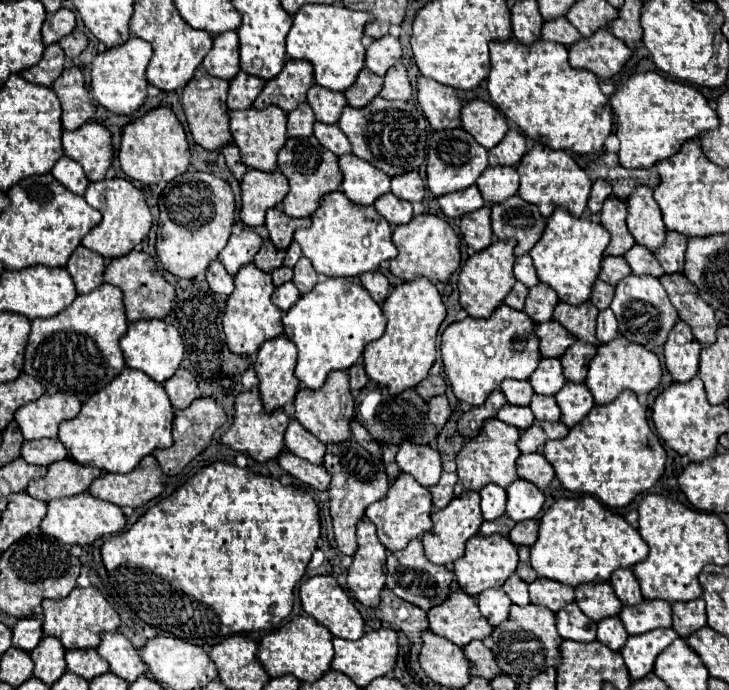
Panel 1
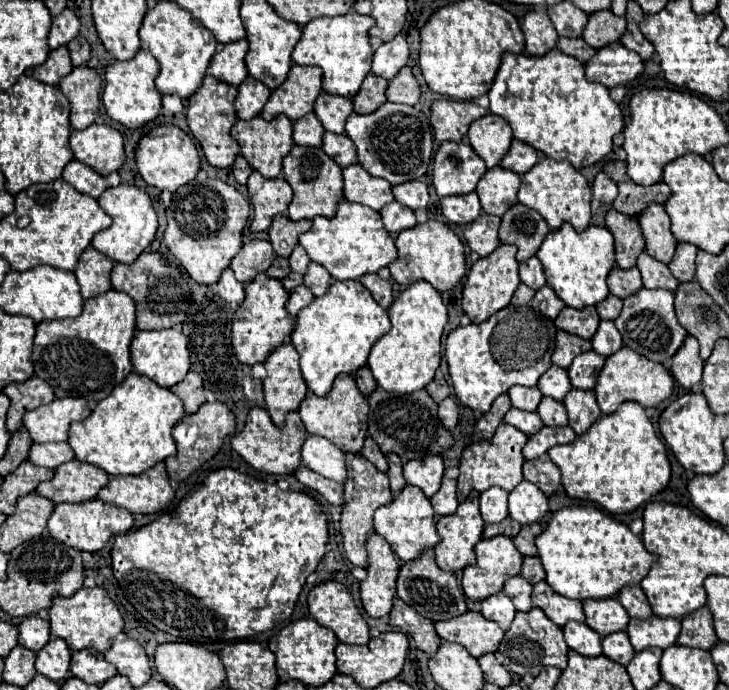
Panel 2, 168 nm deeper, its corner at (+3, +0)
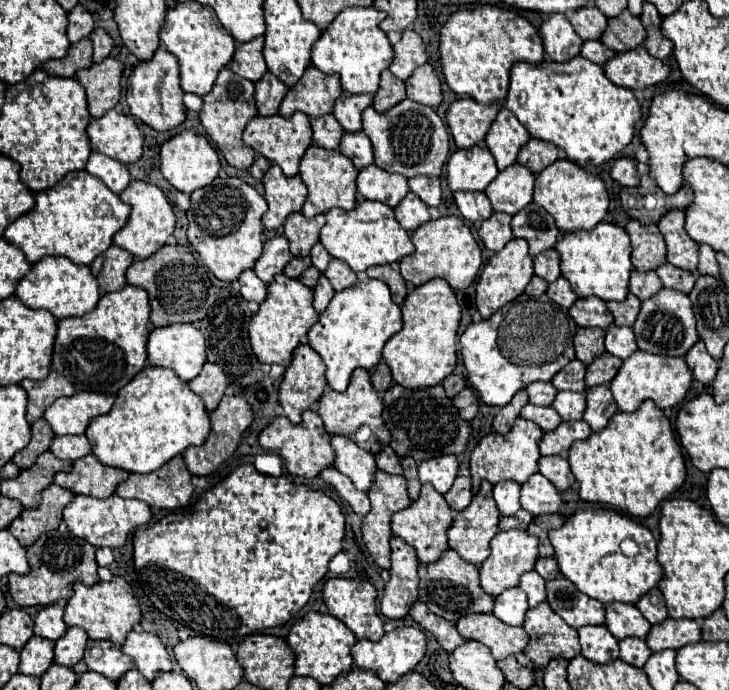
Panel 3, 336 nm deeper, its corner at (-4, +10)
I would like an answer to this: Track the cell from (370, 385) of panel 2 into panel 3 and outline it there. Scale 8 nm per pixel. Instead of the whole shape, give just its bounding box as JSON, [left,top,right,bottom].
[372,360,394,392]

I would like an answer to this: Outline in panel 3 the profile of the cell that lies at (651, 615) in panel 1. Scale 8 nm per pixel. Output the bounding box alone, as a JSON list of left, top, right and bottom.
[646,618,702,652]

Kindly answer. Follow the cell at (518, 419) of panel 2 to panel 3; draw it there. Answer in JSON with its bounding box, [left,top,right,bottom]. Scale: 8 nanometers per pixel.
[520,404,562,432]

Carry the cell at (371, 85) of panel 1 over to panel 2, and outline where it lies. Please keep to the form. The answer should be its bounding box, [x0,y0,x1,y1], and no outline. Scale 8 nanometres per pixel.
[351,74,387,114]

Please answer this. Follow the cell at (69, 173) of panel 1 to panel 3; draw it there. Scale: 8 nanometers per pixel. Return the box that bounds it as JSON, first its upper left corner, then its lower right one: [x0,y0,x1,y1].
[86,152,130,194]

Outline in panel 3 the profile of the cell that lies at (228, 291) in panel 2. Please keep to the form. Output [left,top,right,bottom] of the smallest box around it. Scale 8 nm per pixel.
[240,270,268,304]

